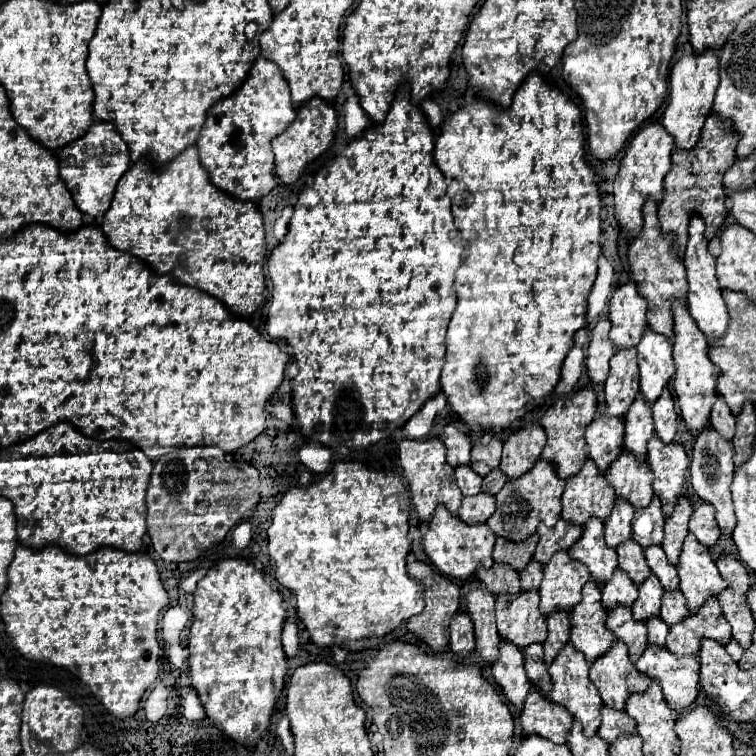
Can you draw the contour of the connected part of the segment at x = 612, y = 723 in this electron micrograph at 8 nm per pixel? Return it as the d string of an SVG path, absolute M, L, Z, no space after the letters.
M608 706L602 708L602 724L600 724L600 730L598 730L602 740L612 744L620 736L628 736L628 734L634 734L634 732L636 732L634 720L630 720L630 716L626 712L610 710Z

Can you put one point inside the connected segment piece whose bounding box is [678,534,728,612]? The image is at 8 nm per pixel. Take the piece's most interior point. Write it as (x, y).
(699, 578)

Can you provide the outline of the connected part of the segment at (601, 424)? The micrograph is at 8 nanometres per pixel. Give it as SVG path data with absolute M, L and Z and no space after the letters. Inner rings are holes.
M600 416L586 430L588 458L598 466L600 474L622 454L624 444L624 422L620 418Z

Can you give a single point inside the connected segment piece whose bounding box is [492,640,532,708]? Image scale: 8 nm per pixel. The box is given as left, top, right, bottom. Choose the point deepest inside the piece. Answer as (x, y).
(509, 673)

